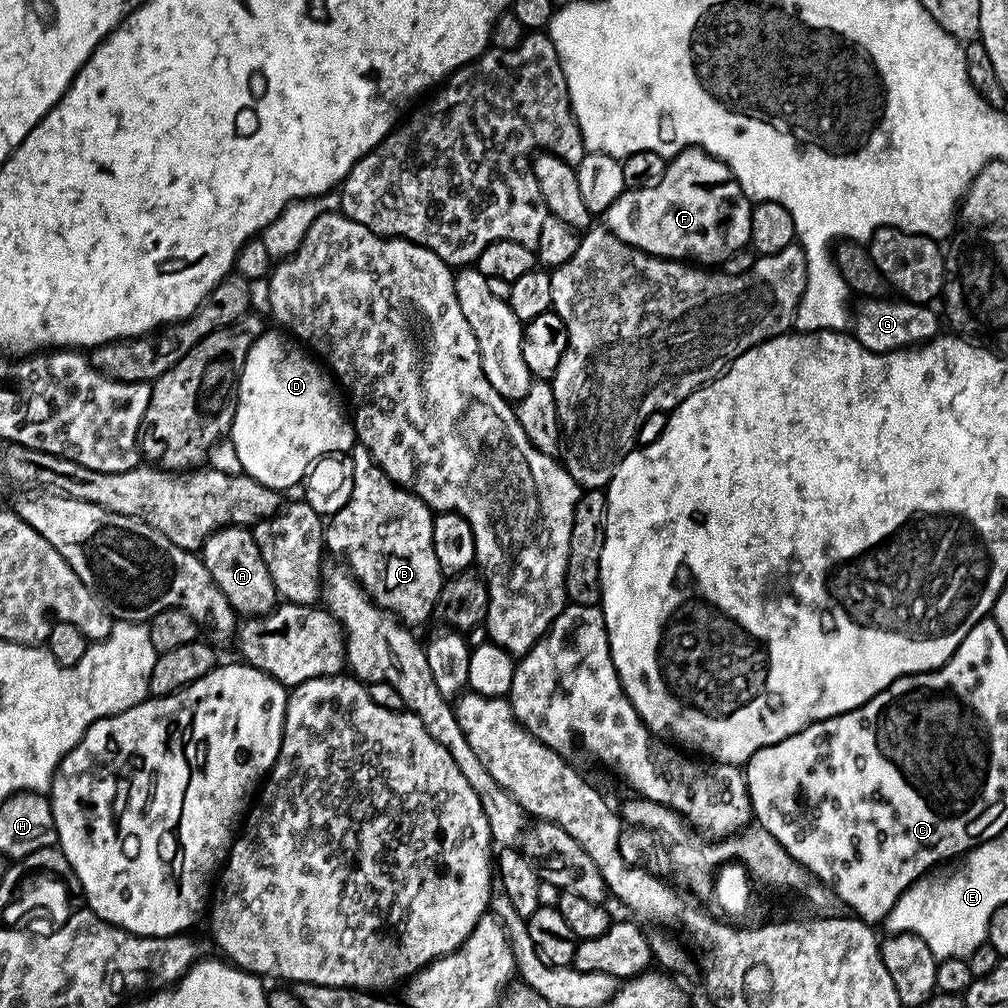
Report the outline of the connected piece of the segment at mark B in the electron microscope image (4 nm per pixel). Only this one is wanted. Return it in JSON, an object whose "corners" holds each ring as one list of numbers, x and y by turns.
{"corners":[[363,446,353,447,350,455,354,466,354,490,350,494,350,502,346,502,346,506,342,506,342,510,335,512,327,521,324,529,327,551,337,552,348,559,348,571,379,608,391,612,405,626,424,624,428,615,436,612,436,600,446,579,440,572,438,558,434,558,434,513,413,492,392,481]]}

